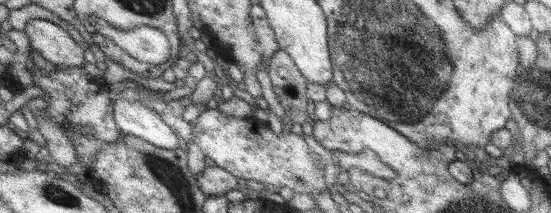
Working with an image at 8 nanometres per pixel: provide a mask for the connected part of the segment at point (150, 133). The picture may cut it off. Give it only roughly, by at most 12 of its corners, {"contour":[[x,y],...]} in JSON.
{"contour":[[118,97],[124,136],[179,148],[176,131],[147,103]]}

